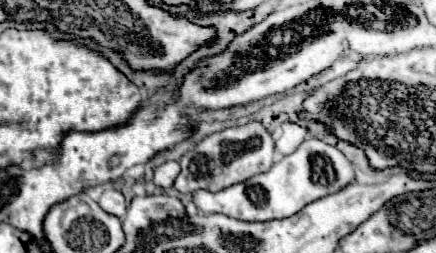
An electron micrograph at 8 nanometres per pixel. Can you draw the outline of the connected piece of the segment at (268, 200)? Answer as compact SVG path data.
M308 138L282 162L274 164L268 172L256 174L254 178L248 178L246 182L234 184L220 192L198 190L194 192L192 198L202 212L220 212L238 220L264 222L288 218L298 210L302 210L306 204L324 198L328 194L334 194L354 180L356 180L354 168L338 148L328 146L316 138Z

